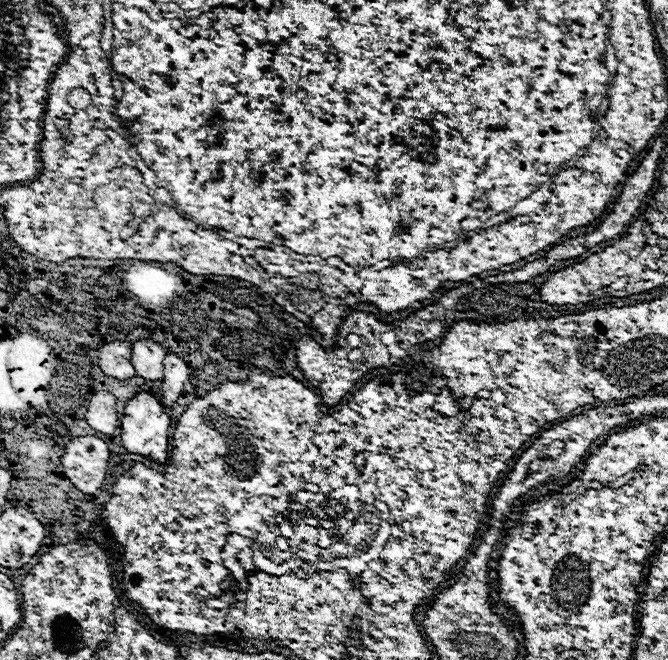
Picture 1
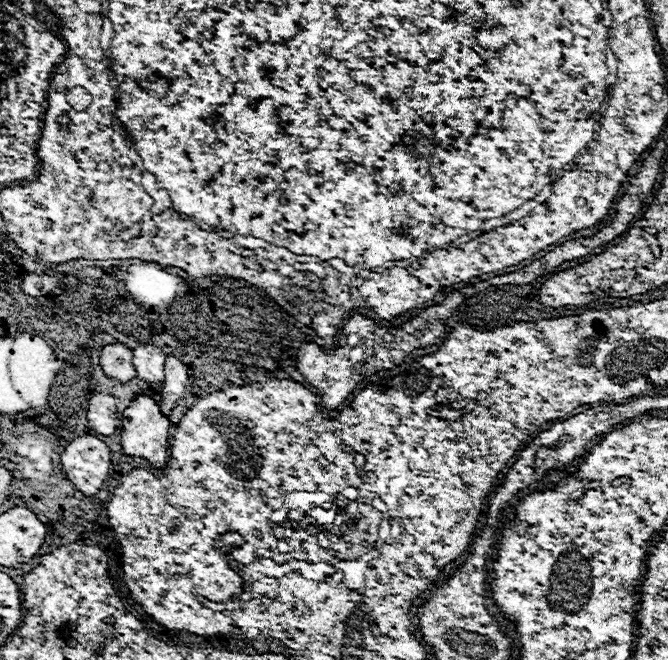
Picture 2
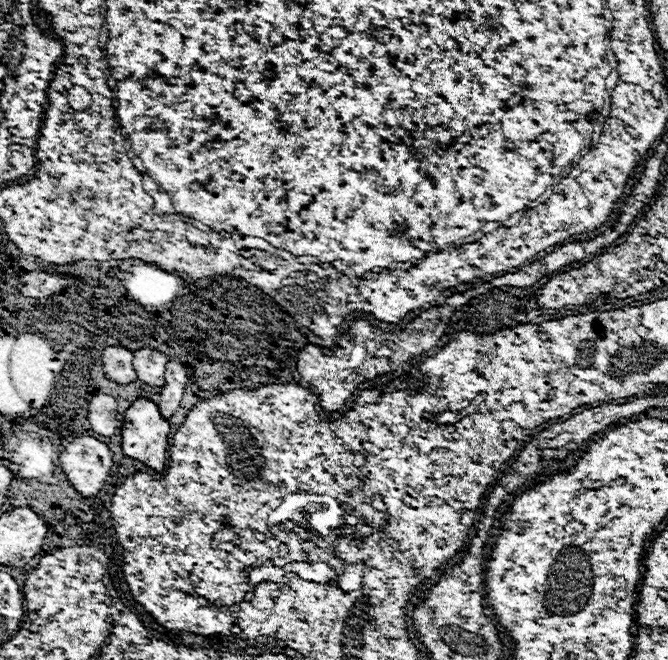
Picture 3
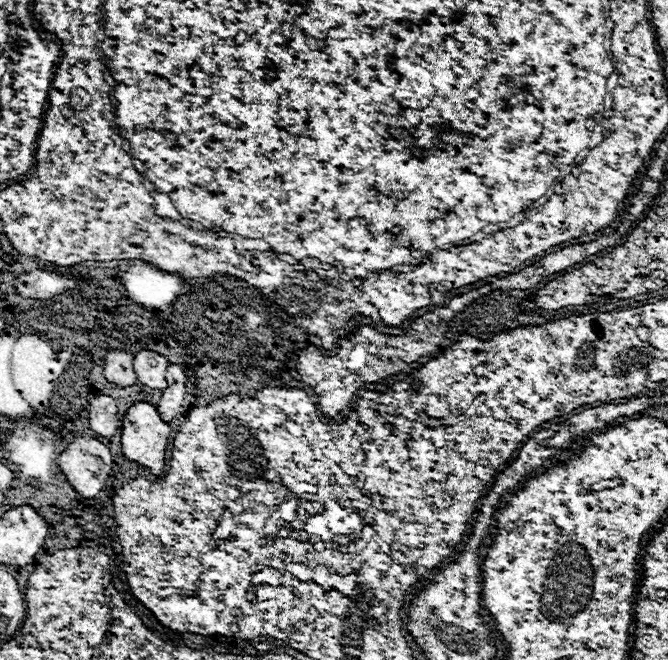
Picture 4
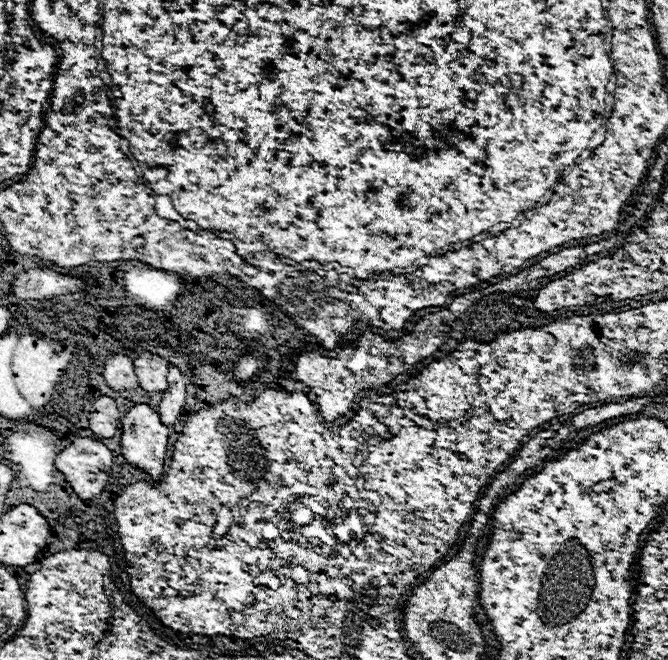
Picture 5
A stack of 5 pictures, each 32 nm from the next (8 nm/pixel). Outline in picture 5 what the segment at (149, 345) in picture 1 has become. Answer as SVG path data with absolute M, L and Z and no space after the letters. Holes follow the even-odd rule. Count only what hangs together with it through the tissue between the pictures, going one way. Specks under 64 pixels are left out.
M144 352L134 360L134 366L140 378L140 386L146 392L164 392L168 388L168 362L160 356Z

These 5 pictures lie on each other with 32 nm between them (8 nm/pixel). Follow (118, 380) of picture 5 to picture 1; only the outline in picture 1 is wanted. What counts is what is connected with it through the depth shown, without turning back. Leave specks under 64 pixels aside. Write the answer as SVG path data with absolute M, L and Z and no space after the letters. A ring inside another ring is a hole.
M108 342L100 348L98 356L98 366L106 376L118 378L118 380L130 380L136 376L134 366L132 366L132 350L128 342Z

